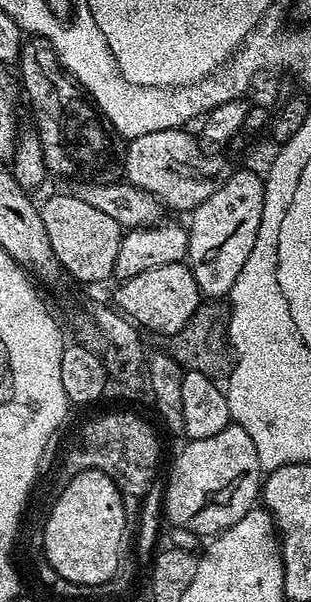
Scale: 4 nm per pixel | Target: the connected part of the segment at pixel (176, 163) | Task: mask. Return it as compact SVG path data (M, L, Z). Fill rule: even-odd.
M173 128L135 136L121 156L121 172L126 183L152 193L160 203L175 210L189 212L205 202L224 183L229 172L224 168L219 170L217 164L205 164L205 152L197 154L201 146L189 154L189 137L192 134L185 128Z

